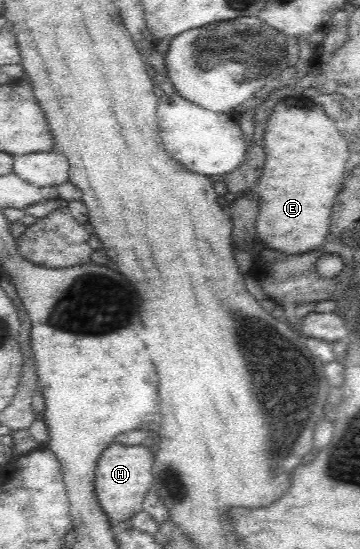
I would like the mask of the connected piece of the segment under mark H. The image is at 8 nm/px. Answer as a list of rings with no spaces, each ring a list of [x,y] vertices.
[[[117,442],[111,443],[97,461],[94,487],[103,512],[107,515],[110,525],[127,521],[142,510],[147,491],[152,488],[154,455],[149,451],[151,443],[139,446],[127,446]]]

